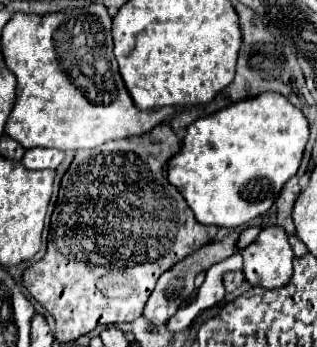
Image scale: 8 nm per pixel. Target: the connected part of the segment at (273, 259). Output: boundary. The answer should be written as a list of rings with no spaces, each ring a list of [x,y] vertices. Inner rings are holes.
[[[279,225],[265,227],[257,239],[243,251],[243,275],[249,285],[265,289],[283,287],[293,273],[293,251],[285,229]]]

